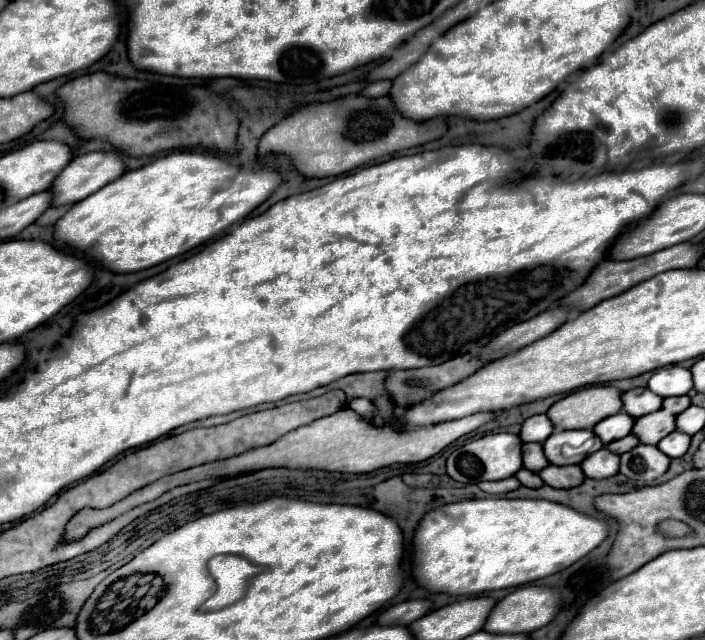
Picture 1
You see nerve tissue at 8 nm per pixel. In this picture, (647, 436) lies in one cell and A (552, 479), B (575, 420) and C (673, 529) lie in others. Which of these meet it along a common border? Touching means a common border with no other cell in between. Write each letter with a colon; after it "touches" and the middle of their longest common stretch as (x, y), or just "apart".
A: apart
B: apart
C: apart

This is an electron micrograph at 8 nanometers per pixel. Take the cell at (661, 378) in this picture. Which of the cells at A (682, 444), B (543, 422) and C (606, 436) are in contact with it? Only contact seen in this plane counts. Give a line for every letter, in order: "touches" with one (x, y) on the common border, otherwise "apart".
A: apart
B: apart
C: apart

